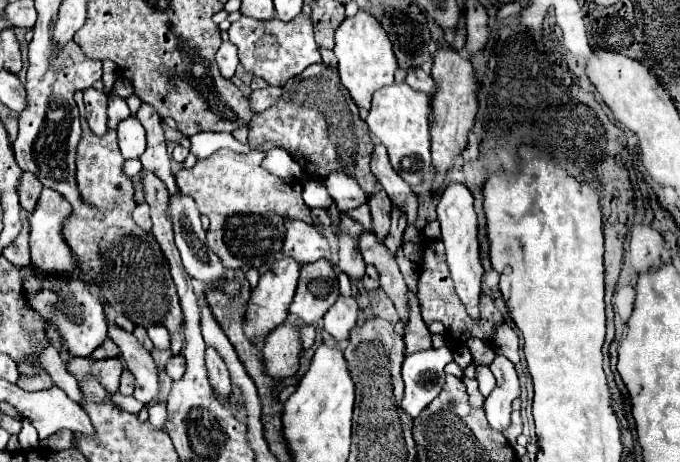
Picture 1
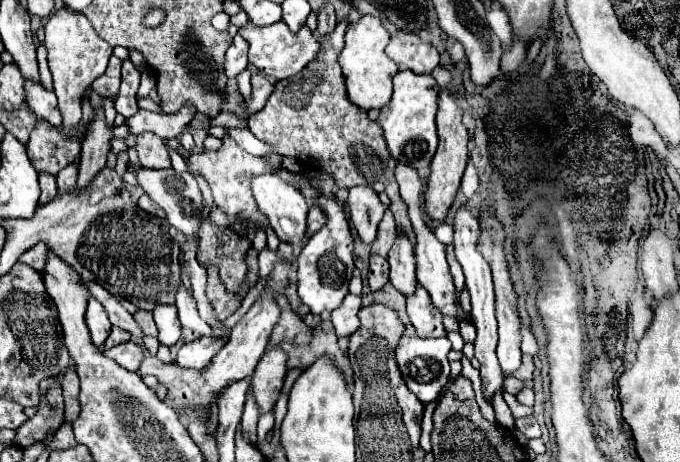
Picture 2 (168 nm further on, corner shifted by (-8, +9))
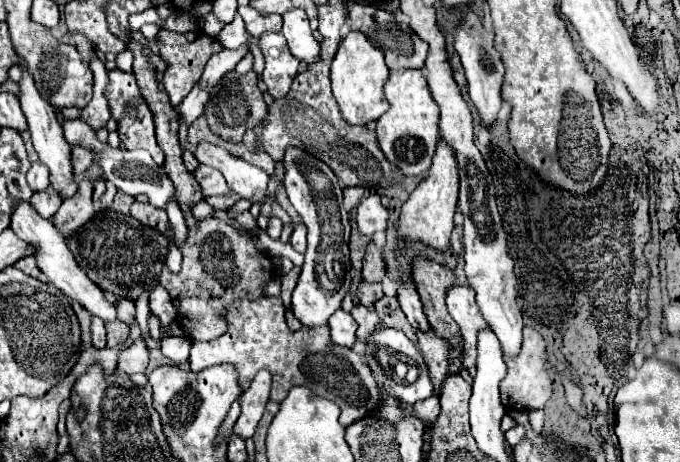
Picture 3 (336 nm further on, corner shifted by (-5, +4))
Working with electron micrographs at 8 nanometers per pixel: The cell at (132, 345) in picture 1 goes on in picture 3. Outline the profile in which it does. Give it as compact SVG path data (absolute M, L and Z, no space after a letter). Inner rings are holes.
M15 201L13 213L11 213L11 229L21 239L29 241L31 245L43 247L43 273L49 277L49 283L53 283L57 289L61 289L69 299L81 303L91 315L99 317L101 321L115 321L117 319L117 309L105 299L103 291L93 281L89 281L89 277L77 265L77 261L73 259L73 253L67 249L65 239L61 237L61 233L57 231L57 227L49 219L43 219L33 209L33 205L29 201Z

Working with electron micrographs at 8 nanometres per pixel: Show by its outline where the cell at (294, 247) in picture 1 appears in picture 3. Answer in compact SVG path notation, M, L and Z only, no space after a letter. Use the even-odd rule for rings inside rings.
M199 143L195 157L199 163L211 165L215 169L219 169L227 181L227 185L241 197L249 199L251 203L259 203L261 205L261 215L265 215L267 219L271 219L271 211L273 211L273 201L277 201L275 193L269 193L269 181L271 177L247 163L241 157L231 155L229 151L209 145L209 143Z

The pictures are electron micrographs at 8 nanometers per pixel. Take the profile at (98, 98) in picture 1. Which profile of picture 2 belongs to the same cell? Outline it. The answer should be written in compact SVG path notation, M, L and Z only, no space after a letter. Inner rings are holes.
M92 94L90 102L94 104L98 116L88 128L88 136L82 140L82 152L80 152L80 174L78 174L78 184L76 188L82 190L88 184L92 184L94 176L106 166L106 156L108 156L108 142L112 138L112 128L106 126L104 122L104 112L100 106L100 96Z

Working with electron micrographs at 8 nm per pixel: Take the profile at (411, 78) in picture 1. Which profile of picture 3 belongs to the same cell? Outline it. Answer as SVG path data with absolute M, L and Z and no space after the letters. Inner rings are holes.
M359 3L349 5L349 27L353 31L363 31L369 37L369 41L385 53L385 63L391 71L397 71L397 69L423 69L429 47L425 45L425 41L421 41L413 33L411 27L395 23L391 19L395 19L393 13L385 13L381 9L375 9L375 7L369 7L369 5L359 5Z

